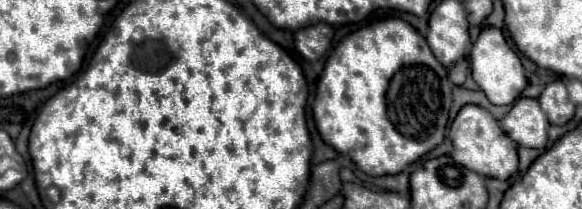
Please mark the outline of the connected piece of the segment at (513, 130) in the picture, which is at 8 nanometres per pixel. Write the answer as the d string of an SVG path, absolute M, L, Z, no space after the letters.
M518 98L512 106L512 110L504 116L504 120L500 122L504 132L518 144L518 146L526 146L526 148L544 148L546 142L548 142L548 126L550 122L546 120L546 114L542 112L538 100L534 98Z

